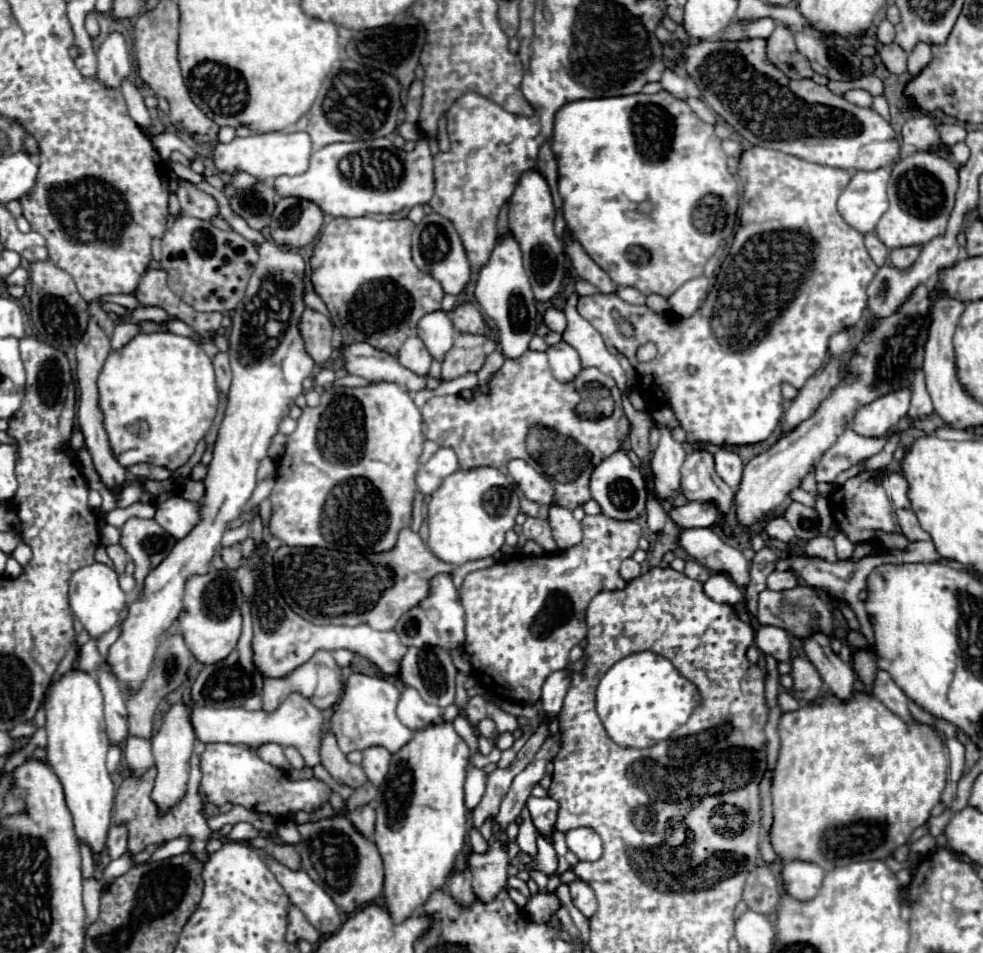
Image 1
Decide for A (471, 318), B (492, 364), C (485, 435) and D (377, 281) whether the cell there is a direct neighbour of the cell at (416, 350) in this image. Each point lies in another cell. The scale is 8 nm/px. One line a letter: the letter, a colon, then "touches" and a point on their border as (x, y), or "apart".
A: apart
B: apart
C: apart
D: touches (404, 342)

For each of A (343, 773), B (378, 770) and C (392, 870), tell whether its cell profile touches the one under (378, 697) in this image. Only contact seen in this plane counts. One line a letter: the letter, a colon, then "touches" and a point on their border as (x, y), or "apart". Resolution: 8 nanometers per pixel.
A: touches (337, 743)
B: touches (378, 745)
C: touches (405, 743)

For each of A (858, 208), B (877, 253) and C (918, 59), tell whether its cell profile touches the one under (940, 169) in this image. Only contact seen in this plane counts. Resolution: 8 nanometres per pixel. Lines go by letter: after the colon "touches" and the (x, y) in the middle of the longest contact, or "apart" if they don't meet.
A: touches (887, 198)
B: touches (881, 241)
C: apart

